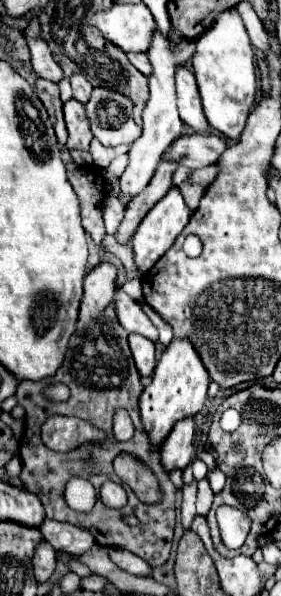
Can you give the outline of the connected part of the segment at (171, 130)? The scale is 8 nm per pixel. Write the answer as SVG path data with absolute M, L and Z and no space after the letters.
M156 29L154 33L154 39L152 39L152 45L148 49L148 59L154 67L152 75L148 77L150 79L150 99L146 103L146 109L144 109L144 129L142 129L142 135L140 139L136 139L130 147L130 161L128 161L128 167L126 171L122 173L120 177L120 187L122 187L122 195L134 199L140 191L144 191L144 187L148 185L148 181L152 179L156 167L158 167L158 161L160 161L160 155L164 153L164 149L174 141L178 139L180 135L184 135L184 129L186 129L186 123L180 119L178 115L178 109L176 109L176 89L174 89L174 69L178 65L184 65L190 57L193 57L196 50L196 44L194 41L188 41L183 39L182 42L177 44L177 47L170 49L170 43L168 39L162 37L162 33Z

